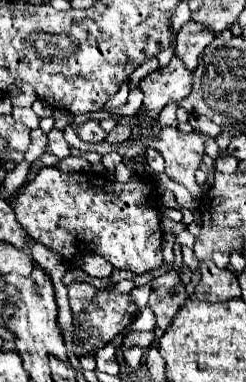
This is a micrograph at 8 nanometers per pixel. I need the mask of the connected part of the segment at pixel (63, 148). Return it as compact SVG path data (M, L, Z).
M52 129L48 133L48 147L46 147L48 153L54 153L58 159L64 159L70 155L70 145L66 143L64 139L64 133L58 131L58 129Z

